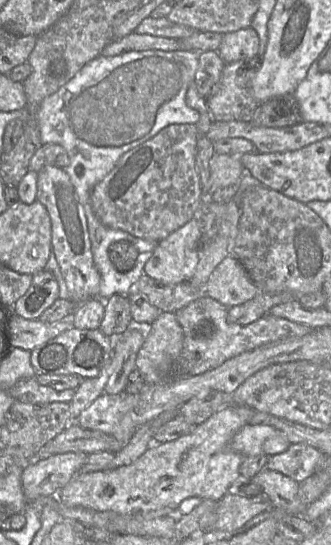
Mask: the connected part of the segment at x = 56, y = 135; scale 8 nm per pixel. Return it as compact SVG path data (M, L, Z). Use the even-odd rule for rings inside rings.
M144 50L111 57L99 55L40 105L38 124L42 145L58 144L66 150L70 159L69 165L62 169L70 177L85 212L94 264L101 277L97 296L101 300L115 294L129 294L145 274L144 265L152 256L156 242L105 226L93 211L91 191L115 167L123 154L152 138L166 126L198 122L200 115L186 104L186 93L194 81L199 53ZM117 241L131 242L139 251L135 266L128 272L118 271L109 258L109 246Z

